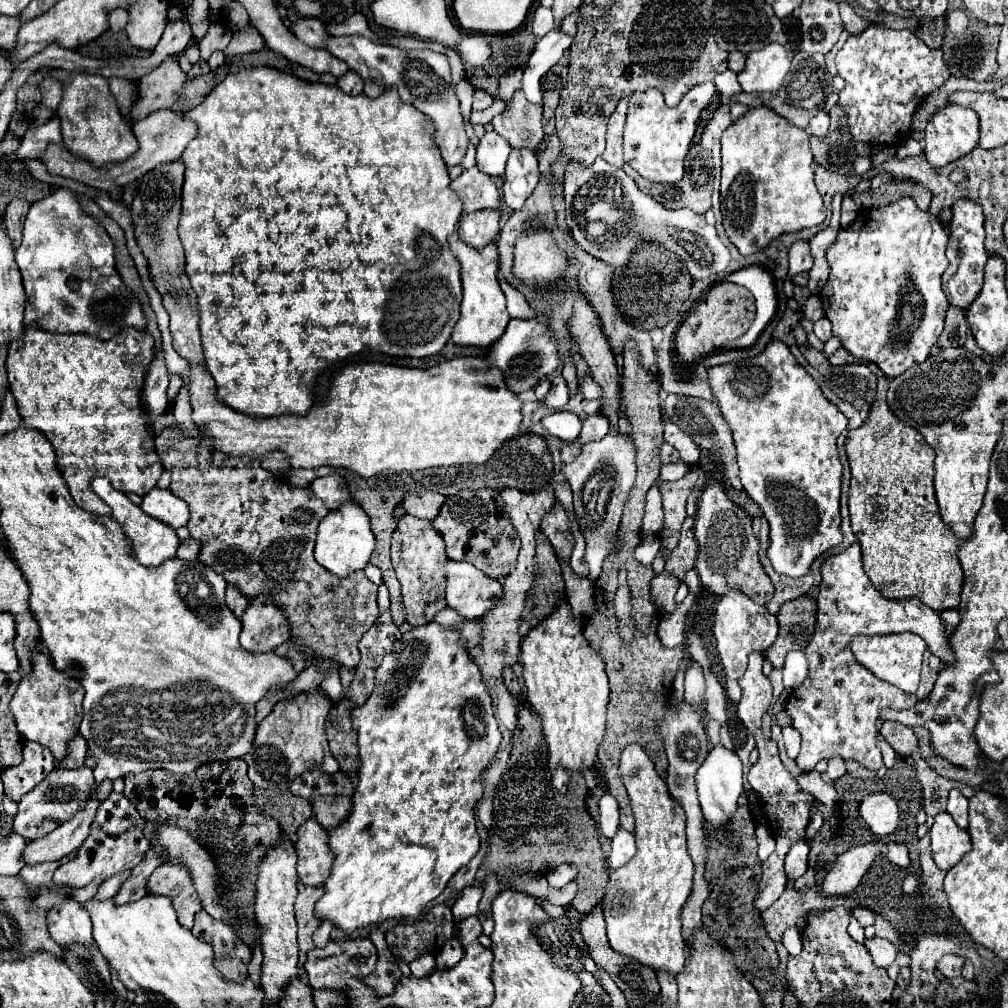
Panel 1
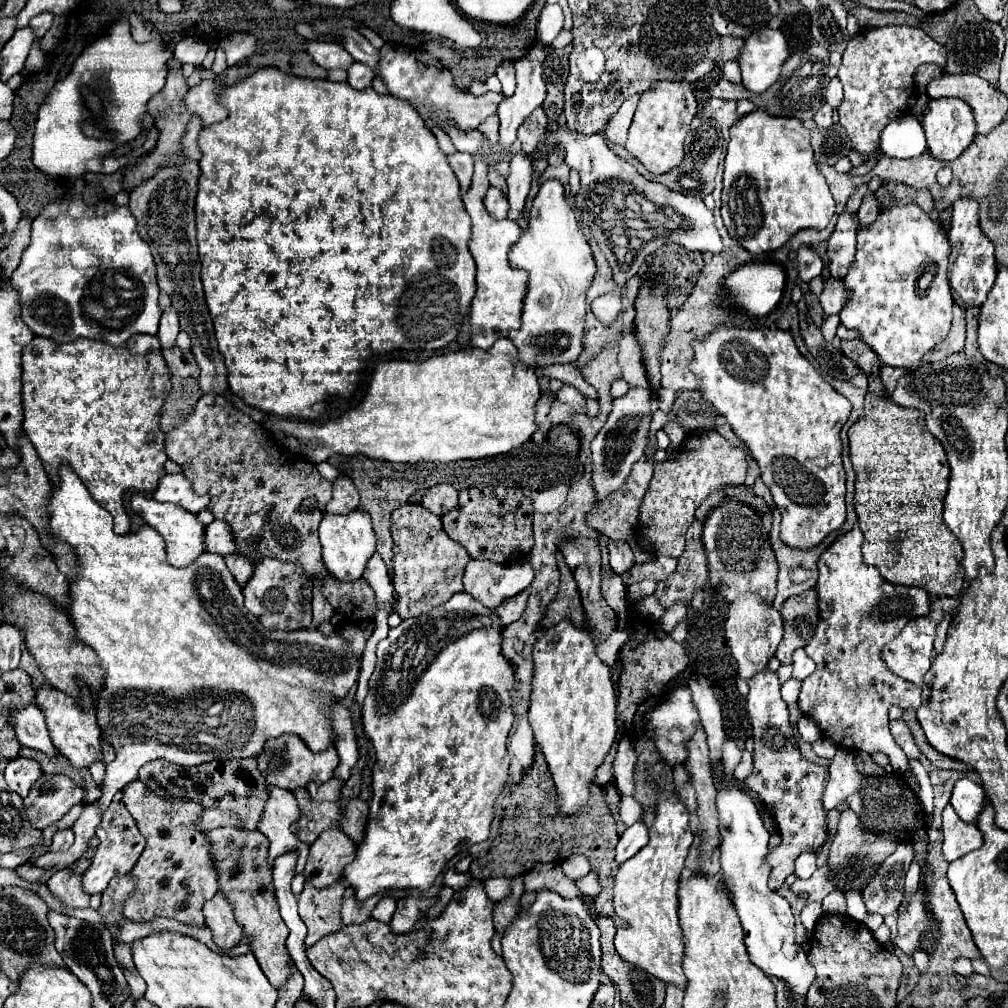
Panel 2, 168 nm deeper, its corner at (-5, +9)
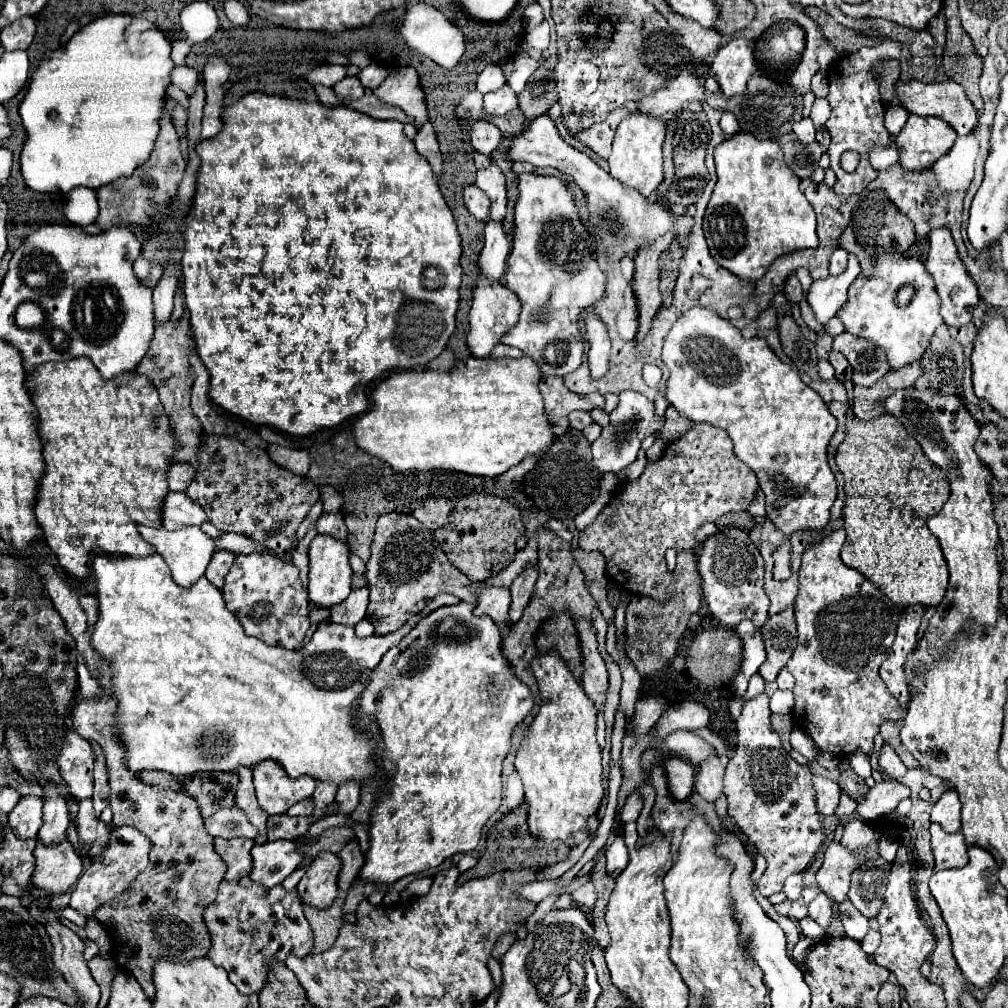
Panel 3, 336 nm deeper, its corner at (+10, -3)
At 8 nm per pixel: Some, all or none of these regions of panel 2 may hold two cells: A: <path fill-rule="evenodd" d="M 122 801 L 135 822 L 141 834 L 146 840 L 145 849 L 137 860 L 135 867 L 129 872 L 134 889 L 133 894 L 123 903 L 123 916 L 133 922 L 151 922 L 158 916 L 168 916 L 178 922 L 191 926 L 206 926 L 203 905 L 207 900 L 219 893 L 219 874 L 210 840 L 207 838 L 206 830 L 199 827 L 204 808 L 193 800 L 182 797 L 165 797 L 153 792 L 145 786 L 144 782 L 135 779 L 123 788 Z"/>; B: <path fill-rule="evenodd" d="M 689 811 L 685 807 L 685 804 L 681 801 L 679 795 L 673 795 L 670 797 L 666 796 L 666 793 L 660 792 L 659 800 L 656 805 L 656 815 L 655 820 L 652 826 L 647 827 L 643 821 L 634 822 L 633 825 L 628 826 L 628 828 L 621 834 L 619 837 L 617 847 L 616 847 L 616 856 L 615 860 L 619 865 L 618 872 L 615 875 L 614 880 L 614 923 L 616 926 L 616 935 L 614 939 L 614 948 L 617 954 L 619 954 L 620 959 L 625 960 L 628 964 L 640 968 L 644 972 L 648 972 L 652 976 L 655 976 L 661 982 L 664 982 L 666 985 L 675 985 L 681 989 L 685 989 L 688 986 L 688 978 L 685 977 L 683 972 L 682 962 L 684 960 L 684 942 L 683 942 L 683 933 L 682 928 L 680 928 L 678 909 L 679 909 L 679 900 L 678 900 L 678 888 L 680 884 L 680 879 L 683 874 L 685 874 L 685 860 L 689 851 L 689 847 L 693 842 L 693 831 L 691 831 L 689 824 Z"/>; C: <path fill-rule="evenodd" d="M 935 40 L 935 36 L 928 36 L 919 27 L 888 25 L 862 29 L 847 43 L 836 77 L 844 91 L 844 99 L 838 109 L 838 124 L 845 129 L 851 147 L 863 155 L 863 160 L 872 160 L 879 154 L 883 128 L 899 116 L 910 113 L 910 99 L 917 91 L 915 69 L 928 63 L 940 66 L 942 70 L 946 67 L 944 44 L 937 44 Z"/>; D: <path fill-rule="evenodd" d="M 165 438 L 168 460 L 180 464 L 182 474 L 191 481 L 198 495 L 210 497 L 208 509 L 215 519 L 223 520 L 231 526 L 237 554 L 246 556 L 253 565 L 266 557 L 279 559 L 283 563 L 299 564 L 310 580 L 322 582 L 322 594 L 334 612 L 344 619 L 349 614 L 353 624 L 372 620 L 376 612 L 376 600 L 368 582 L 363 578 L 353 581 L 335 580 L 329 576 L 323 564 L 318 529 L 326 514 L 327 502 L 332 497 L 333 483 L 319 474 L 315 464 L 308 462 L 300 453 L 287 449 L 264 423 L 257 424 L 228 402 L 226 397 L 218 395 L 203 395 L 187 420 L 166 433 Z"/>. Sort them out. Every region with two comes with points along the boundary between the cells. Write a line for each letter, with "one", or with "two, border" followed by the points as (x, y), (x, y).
A: one
B: two, border (648, 827), (648, 841), (631, 857), (620, 864)
C: one
D: one

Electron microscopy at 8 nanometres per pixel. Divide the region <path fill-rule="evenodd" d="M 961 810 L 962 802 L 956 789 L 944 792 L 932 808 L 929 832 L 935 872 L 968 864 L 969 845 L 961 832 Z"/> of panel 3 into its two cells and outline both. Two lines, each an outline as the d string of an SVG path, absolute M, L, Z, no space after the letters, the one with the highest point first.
M956 789L944 792L932 808L931 822L936 822L948 833L961 831L962 802Z
M931 822L931 849L934 855L935 872L944 869L963 868L969 861L968 843L961 831L948 833L940 824Z

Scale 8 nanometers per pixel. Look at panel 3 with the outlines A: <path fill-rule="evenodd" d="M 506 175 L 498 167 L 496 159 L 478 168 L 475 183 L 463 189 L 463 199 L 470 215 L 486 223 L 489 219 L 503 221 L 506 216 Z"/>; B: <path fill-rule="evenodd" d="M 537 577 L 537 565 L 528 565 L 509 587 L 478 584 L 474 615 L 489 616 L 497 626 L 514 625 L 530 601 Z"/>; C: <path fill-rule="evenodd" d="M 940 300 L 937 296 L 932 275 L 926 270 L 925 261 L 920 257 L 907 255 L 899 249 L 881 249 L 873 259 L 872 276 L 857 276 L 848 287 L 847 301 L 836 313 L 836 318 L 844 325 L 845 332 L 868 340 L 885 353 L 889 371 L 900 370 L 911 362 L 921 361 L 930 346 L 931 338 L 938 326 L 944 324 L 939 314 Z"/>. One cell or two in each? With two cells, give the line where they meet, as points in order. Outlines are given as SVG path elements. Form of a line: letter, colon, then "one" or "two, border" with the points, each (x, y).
A: two, border (475, 182), (490, 202), (489, 218)
B: two, border (509, 586), (509, 605), (508, 623)
C: one

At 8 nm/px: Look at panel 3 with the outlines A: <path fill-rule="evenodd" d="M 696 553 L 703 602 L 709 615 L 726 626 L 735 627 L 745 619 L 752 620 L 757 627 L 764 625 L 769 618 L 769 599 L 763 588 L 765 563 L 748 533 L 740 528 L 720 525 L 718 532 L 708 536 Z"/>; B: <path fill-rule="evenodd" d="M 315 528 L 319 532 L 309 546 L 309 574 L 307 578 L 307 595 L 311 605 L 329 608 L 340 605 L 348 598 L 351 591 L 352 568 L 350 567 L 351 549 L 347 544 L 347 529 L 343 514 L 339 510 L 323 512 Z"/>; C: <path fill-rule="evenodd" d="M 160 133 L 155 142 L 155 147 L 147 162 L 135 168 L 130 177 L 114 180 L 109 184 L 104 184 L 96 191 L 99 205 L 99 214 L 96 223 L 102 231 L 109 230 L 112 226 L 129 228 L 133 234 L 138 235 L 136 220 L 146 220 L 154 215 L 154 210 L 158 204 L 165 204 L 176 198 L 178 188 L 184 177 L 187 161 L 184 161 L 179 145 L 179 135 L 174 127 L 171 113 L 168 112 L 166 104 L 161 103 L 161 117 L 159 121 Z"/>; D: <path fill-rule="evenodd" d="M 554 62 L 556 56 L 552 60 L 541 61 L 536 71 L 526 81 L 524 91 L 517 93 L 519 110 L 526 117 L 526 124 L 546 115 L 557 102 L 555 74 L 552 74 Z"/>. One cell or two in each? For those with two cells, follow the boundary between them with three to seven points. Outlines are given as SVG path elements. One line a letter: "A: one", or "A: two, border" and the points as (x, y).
A: one
B: two, border (318, 533), (329, 533), (346, 541)
C: one
D: one

